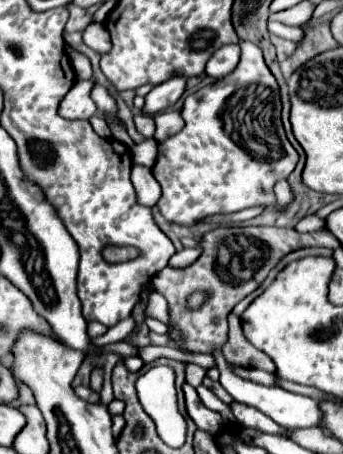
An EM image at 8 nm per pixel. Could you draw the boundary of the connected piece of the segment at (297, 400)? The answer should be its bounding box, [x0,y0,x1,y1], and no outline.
[213,350,323,430]

